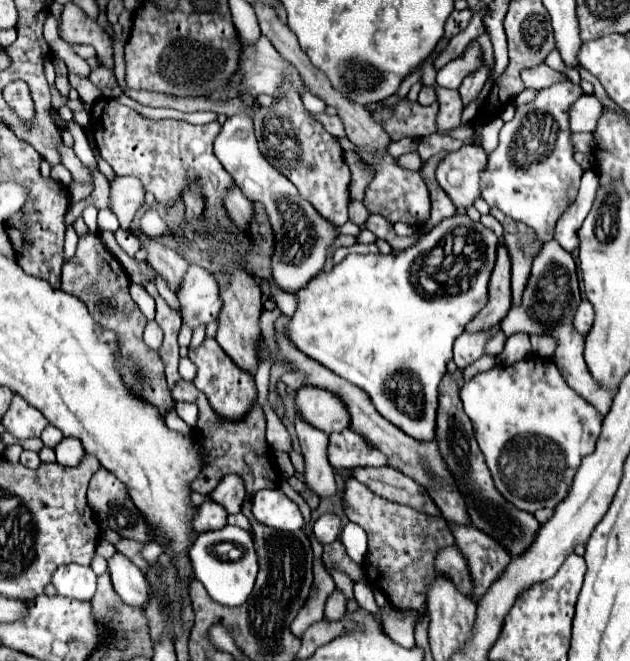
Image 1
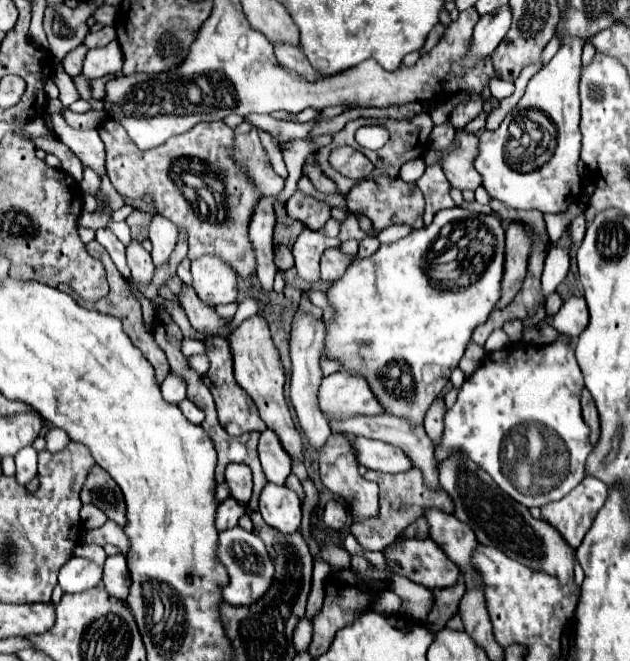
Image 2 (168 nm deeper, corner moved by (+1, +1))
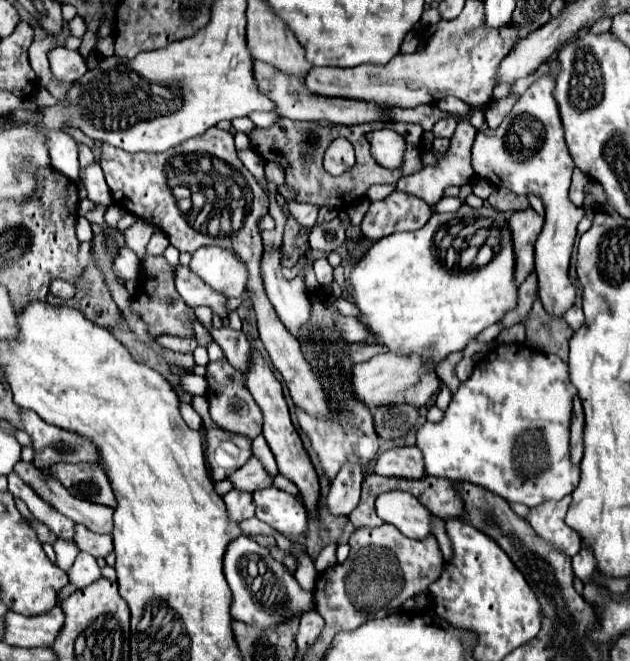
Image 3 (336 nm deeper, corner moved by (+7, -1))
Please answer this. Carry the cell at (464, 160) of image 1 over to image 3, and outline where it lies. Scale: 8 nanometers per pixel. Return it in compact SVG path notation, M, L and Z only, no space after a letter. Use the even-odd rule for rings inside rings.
M446 97L438 103L441 111L446 113L454 113L456 117L460 117L458 121L458 127L456 127L456 133L452 135L452 143L448 147L448 151L442 155L442 157L436 157L436 163L434 165L424 165L418 173L412 173L408 177L402 177L398 183L396 183L396 189L398 191L406 191L406 193L412 193L420 199L424 199L428 205L436 205L442 197L442 191L450 185L456 185L456 187L462 187L464 183L470 183L474 179L474 169L470 165L470 147L474 143L474 135L476 135L476 129L472 127L472 123L468 121L468 113L470 113L470 105L456 99L456 97Z

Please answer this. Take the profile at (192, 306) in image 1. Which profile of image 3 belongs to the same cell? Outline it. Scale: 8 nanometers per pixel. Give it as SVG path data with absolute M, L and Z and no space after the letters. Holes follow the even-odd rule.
M214 245L200 247L192 255L190 271L224 297L242 297L244 293L248 273L228 249L220 249Z

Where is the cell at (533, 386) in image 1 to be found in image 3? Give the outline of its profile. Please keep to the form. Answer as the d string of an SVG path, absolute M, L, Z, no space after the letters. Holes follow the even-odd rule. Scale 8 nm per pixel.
M498 345L494 351L490 351L490 355L486 359L482 359L474 367L474 373L470 375L470 379L460 383L458 391L452 395L452 401L450 401L448 409L444 411L444 419L440 423L428 423L426 421L418 429L418 433L416 433L418 449L422 451L422 457L424 457L426 475L444 477L444 479L464 479L464 481L482 485L484 489L490 489L490 491L498 493L500 497L504 497L510 503L524 503L528 507L536 507L544 501L558 501L558 499L570 495L580 481L580 467L570 461L570 417L572 417L572 399L576 395L578 395L578 389L570 381L570 367L560 357L534 351L526 345L518 345L518 347L516 345Z

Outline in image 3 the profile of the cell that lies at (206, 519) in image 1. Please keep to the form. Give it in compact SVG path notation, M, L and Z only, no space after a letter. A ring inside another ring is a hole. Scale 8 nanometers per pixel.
M232 489L230 493L226 493L224 497L226 509L228 509L228 519L232 523L240 523L244 519L254 517L254 501L252 501L252 493L240 493L238 489Z

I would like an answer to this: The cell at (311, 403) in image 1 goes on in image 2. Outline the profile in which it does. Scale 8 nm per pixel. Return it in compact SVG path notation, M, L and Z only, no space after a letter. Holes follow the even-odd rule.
M338 371L324 377L318 401L322 413L328 419L384 413L384 407L378 403L366 379L362 379L362 375L356 375L354 371Z

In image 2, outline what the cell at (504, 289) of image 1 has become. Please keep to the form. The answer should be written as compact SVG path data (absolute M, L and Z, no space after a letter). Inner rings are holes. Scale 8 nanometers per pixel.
M508 223L506 229L506 269L504 269L504 281L502 281L502 297L496 305L496 309L504 309L514 295L520 291L522 287L522 279L526 277L526 259L530 257L530 231L526 231L526 227L522 227L520 223Z

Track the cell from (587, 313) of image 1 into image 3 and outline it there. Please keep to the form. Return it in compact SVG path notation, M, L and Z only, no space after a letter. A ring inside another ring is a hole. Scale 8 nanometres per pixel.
M572 305L562 317L564 317L564 321L570 325L572 331L580 329L580 325L584 323L584 313L582 313L582 307L578 307L578 305Z

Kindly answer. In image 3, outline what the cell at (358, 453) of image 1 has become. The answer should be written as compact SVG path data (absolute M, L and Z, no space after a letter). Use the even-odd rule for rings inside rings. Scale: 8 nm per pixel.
M394 447L378 455L376 473L386 477L406 477L420 479L424 477L424 461L416 447Z

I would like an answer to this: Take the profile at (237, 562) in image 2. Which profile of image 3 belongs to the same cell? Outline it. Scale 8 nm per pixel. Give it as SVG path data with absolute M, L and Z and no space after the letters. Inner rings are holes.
M236 537L228 543L224 553L224 575L232 589L232 605L230 613L236 621L256 625L260 629L268 629L280 621L288 621L298 611L314 609L312 593L304 591L296 579L284 569L282 563L270 557L270 551L258 545L252 537Z

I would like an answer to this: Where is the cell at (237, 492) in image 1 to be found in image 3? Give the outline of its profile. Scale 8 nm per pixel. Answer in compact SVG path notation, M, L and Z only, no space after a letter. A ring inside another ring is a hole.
M252 457L246 465L242 465L240 469L236 469L230 477L232 485L238 489L238 491L246 491L246 493L252 493L262 487L268 487L272 485L272 479L270 475L264 471L264 467L260 465L260 461L256 457Z

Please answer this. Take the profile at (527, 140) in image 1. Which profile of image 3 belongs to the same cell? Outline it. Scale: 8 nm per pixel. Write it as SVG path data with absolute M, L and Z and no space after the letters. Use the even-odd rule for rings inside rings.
M558 59L548 61L548 67L550 71L544 77L536 79L524 91L524 95L516 101L516 105L498 129L478 131L476 141L472 145L472 167L476 175L492 181L496 187L510 189L514 195L536 195L542 199L546 207L546 223L536 241L536 275L540 299L550 315L562 317L562 313L572 307L576 297L576 289L568 279L568 267L576 239L576 225L584 217L585 210L576 207L568 199L574 161L564 141L560 109L554 99L556 77L560 73ZM516 135L532 137L524 137L524 143L516 143L520 139Z

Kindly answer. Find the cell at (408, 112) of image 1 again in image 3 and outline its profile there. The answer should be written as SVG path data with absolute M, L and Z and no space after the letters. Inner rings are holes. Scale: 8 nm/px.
M280 119L274 127L270 129L254 129L250 135L250 145L252 149L264 159L264 161L274 161L278 163L284 173L286 173L286 183L298 191L296 201L302 203L312 203L312 205L326 205L332 209L342 209L346 205L356 203L362 199L368 191L370 185L376 183L396 183L400 177L408 173L416 173L422 169L422 133L424 129L418 123L392 123L392 121L376 121L376 123L364 123L364 125L334 125L326 121L292 121L292 119ZM376 129L392 129L400 133L406 141L406 151L404 151L404 163L398 169L386 169L376 163L376 159L370 153L370 143L366 139L366 133L376 131ZM344 137L348 139L354 149L356 149L356 165L346 171L340 177L332 177L330 173L324 171L322 167L322 157L326 147L336 139Z

